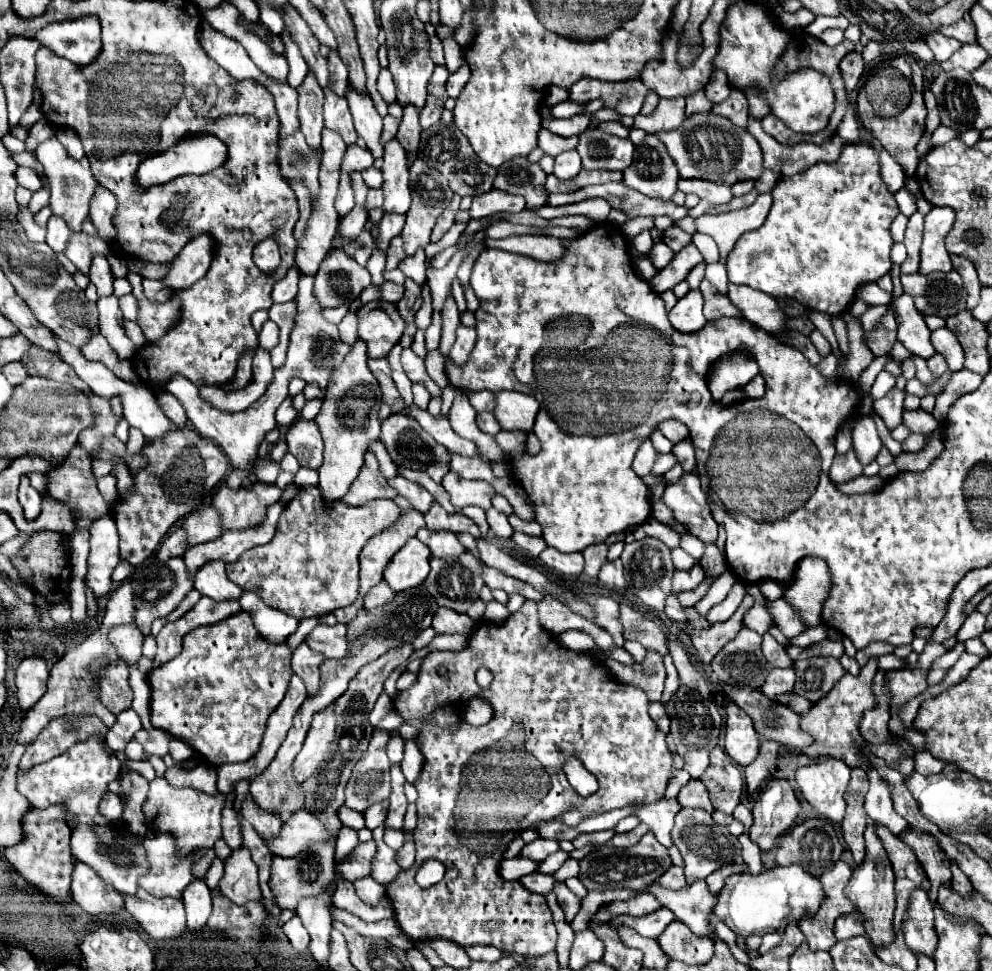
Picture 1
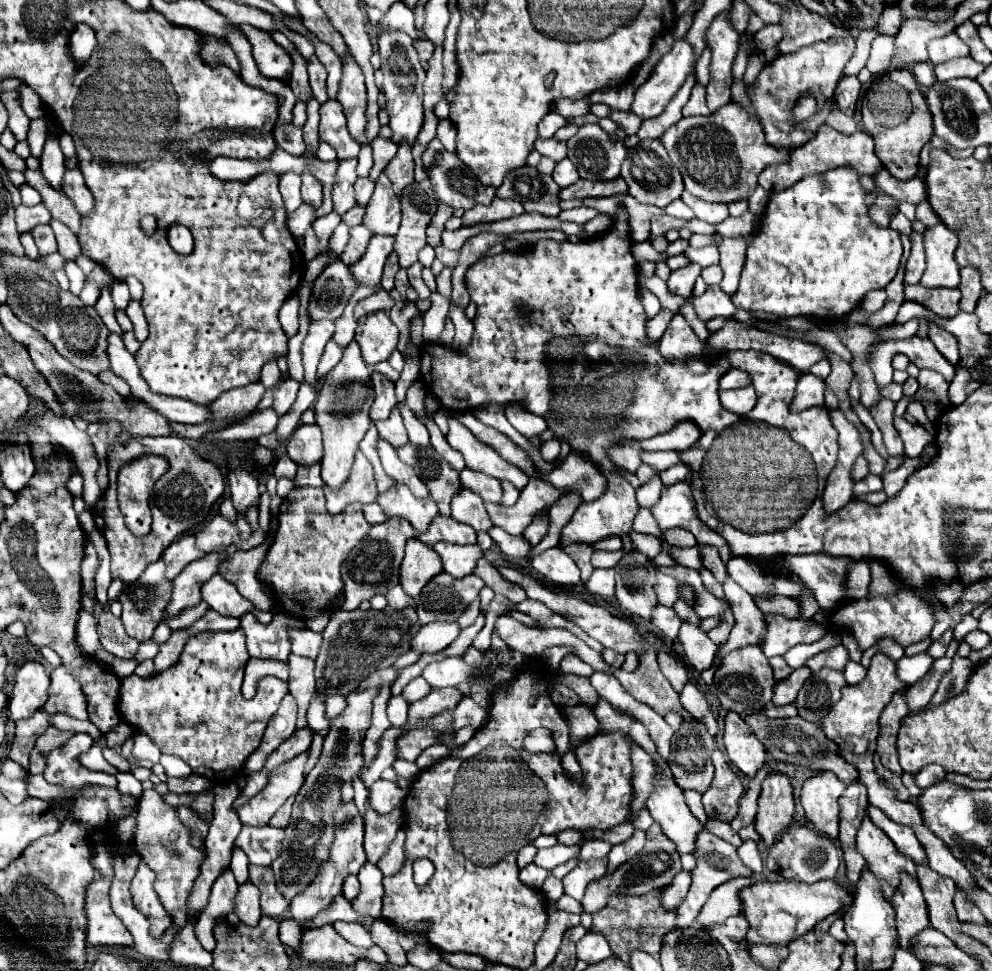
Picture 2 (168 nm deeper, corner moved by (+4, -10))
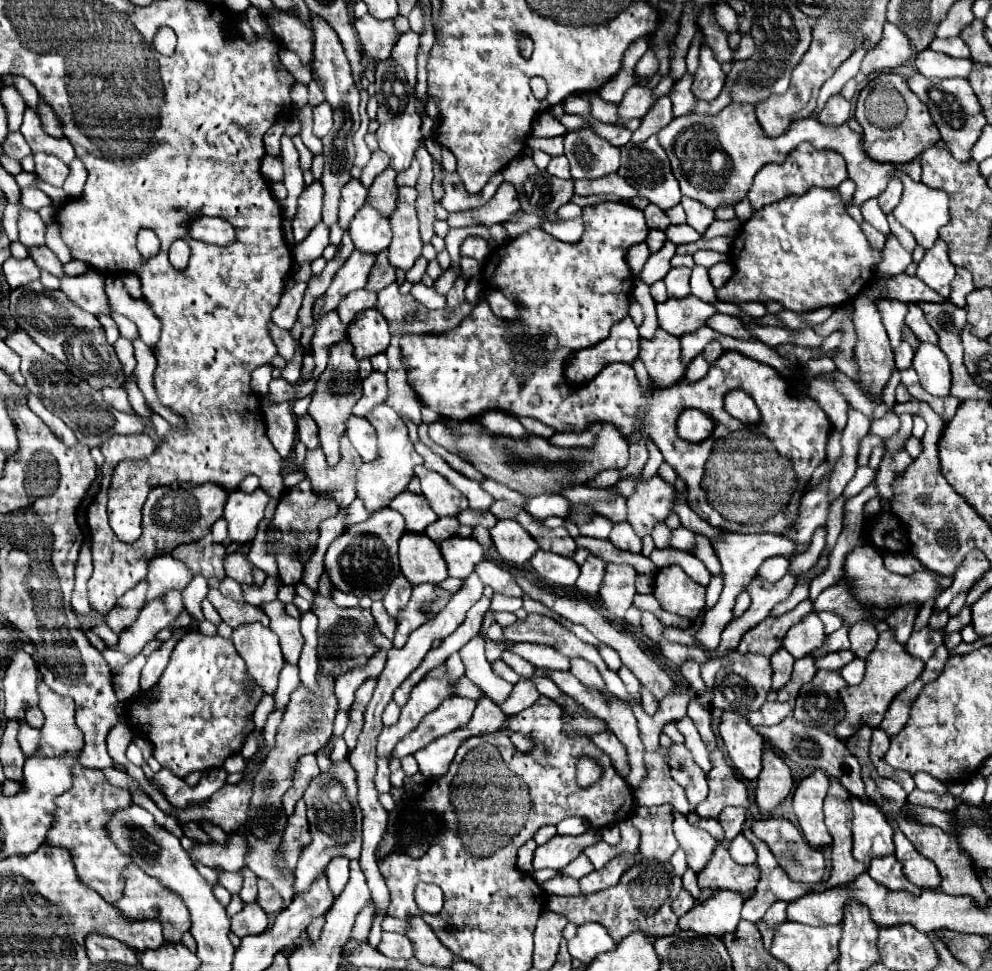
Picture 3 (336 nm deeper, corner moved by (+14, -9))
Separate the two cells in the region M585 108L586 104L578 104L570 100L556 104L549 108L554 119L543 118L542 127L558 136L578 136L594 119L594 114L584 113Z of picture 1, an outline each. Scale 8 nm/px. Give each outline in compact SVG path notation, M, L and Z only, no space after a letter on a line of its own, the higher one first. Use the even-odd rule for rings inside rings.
M567 100L566 102L556 104L549 109L552 112L552 115L554 115L554 117L557 117L557 119L569 119L576 114L584 113L585 108L586 104L578 104L578 102Z
M591 113L576 114L569 119L557 119L557 117L554 117L554 119L548 120L543 118L542 127L554 134L558 134L558 136L573 137L578 136L581 132L585 131L593 119L594 114Z

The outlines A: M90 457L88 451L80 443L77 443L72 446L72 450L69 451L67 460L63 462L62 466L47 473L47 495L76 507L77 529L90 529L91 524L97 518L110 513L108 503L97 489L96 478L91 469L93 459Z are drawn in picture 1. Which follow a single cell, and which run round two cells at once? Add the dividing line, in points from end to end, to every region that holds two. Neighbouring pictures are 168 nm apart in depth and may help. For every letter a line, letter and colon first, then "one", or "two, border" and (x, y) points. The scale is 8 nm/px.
A: one

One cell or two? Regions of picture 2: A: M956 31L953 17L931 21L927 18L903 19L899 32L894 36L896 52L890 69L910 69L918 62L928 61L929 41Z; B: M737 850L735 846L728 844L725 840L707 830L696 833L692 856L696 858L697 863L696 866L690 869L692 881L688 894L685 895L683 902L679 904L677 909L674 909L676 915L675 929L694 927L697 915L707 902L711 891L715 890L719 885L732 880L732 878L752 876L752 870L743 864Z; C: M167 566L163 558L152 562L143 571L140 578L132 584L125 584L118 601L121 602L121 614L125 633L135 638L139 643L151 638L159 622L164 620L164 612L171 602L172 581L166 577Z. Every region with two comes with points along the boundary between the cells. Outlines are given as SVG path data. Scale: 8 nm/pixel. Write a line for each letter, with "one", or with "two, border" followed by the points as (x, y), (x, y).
A: one
B: one
C: one

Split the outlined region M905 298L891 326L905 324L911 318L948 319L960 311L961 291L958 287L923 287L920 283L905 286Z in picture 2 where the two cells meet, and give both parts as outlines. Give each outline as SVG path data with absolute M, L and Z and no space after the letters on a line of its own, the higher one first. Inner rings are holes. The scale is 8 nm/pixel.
M920 283L905 286L906 300L919 303L938 318L948 319L960 311L961 291L958 287L923 287Z
M906 300L903 302L901 309L899 309L899 313L895 317L894 321L890 323L891 326L895 324L905 324L911 318L920 317L923 319L938 319L937 315L934 315L932 312L927 311L925 307L920 307L919 303L915 303L910 300Z

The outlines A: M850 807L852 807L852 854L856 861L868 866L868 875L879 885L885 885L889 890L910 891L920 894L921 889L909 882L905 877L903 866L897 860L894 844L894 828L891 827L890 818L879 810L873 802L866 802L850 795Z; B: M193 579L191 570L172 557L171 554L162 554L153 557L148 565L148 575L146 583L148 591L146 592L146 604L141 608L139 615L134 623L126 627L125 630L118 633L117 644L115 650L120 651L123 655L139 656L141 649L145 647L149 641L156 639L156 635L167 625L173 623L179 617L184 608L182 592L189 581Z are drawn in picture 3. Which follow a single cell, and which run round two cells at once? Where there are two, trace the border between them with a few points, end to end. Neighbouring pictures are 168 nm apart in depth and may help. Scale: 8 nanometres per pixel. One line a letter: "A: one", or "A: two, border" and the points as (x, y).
A: two, border (893, 854), (876, 856), (868, 863), (868, 866)
B: two, border (180, 591), (174, 589), (161, 600), (154, 599), (146, 602)

